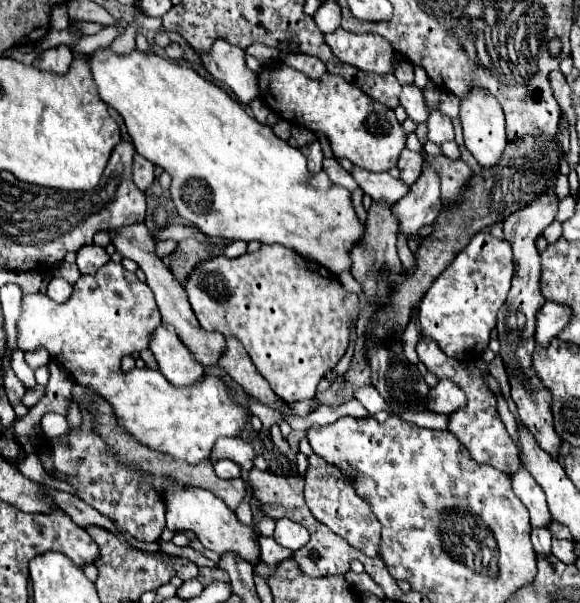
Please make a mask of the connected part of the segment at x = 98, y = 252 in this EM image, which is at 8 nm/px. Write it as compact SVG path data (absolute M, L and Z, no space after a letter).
M85 245L77 251L77 267L81 275L95 275L105 263L109 261L109 255L99 245Z

